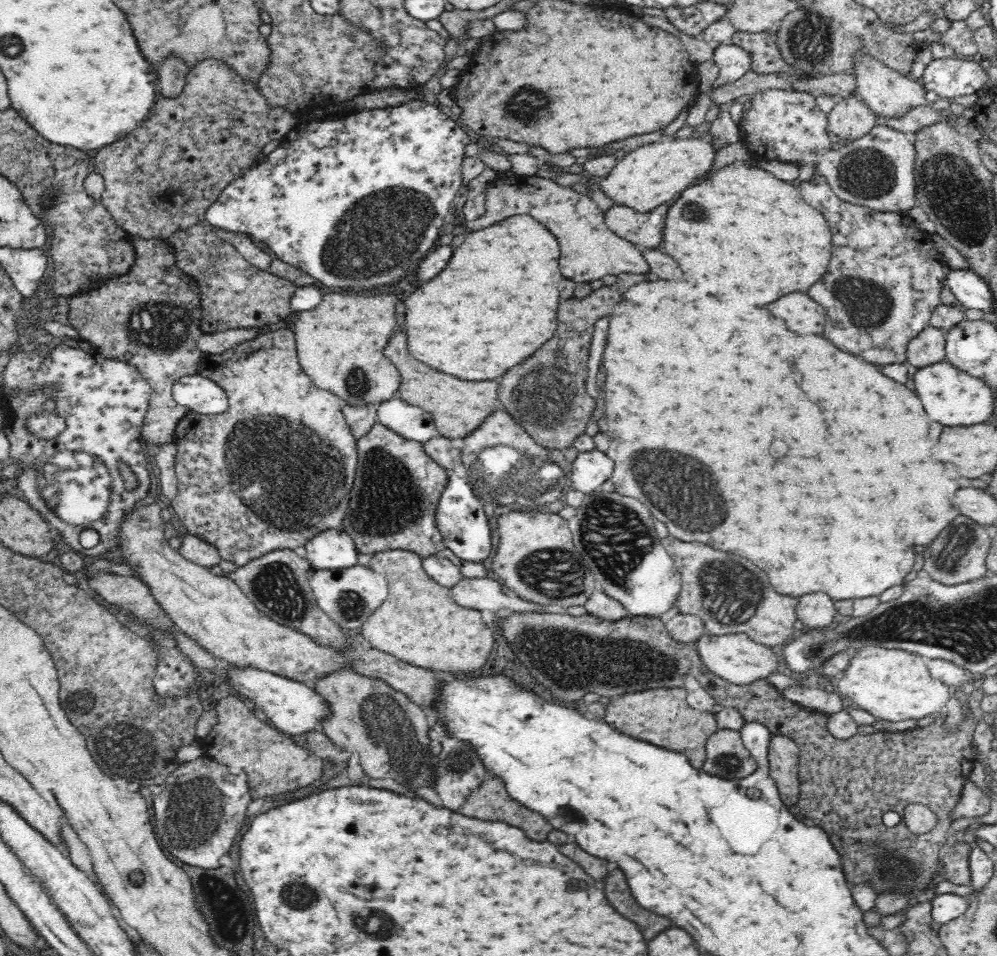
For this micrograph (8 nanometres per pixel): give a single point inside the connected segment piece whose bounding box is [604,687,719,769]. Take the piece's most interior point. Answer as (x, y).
(661, 716)

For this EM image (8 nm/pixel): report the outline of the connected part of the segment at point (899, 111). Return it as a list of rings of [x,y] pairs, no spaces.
[[[856,52],[853,56],[853,74],[855,74],[857,94],[874,114],[884,117],[899,117],[912,108],[927,103],[926,89],[919,81],[910,80],[906,75],[888,68],[878,59],[864,53]]]

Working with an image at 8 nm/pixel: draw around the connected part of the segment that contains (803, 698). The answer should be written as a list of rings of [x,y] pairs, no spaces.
[[[804,684],[783,689],[782,695],[783,698],[816,713],[832,714],[843,710],[842,697],[837,694],[837,691],[827,692]]]

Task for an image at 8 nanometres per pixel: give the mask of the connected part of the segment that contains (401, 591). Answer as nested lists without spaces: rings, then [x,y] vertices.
[[[390,549],[372,556],[369,567],[386,576],[390,594],[388,600],[362,623],[361,637],[376,650],[442,675],[482,668],[494,644],[492,630],[484,624],[480,611],[458,606],[450,598],[448,588],[438,586],[426,576],[421,558],[404,549]]]

